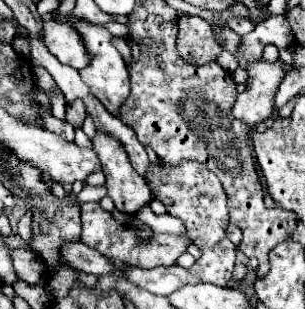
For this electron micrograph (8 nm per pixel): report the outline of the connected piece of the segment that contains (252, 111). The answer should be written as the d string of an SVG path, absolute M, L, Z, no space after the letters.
M259 59L251 63L247 69L247 89L239 93L233 115L247 125L257 125L273 115L275 109L275 89L279 89L279 81L285 77L285 69L281 61L269 63Z

